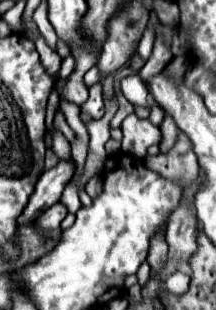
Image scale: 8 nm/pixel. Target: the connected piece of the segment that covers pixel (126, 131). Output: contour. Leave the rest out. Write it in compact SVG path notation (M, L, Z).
M129 114L123 120L121 130L123 130L121 150L139 160L147 156L147 148L151 144L159 144L161 140L161 130L151 120L141 120L135 114Z

